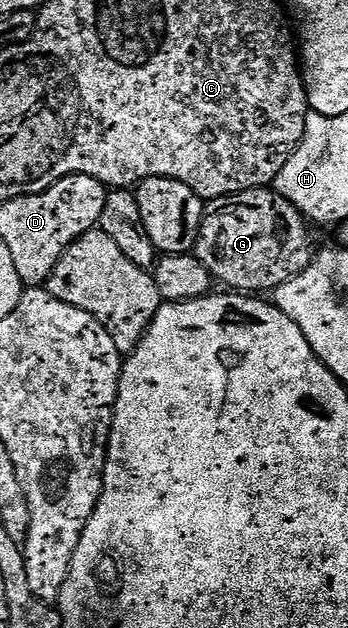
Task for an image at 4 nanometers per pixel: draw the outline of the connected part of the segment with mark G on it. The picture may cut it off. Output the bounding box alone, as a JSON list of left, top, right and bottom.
[193,188,313,292]

